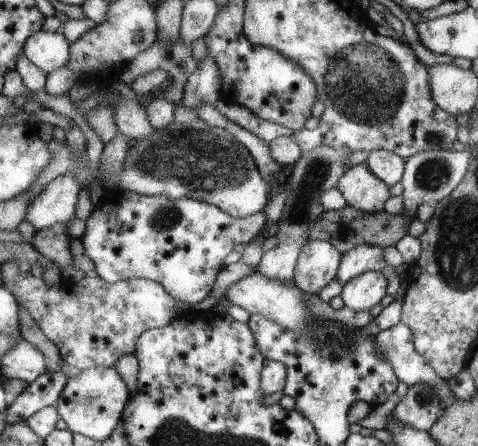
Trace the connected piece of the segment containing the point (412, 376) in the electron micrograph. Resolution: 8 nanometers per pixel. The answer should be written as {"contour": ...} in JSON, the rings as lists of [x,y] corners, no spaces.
{"contour":[[[400,321],[400,323],[394,327],[390,327],[390,329],[375,335],[374,351],[376,351],[376,355],[380,355],[384,361],[388,361],[388,363],[396,369],[399,381],[404,382],[408,388],[414,387],[414,385],[418,385],[418,383],[424,383],[424,385],[432,387],[432,389],[438,393],[440,403],[443,406],[456,400],[453,399],[453,394],[450,392],[448,380],[444,379],[444,377],[440,377],[440,375],[438,375],[438,373],[428,364],[428,361],[416,351],[416,347],[414,347],[414,333],[412,333],[412,329],[410,329],[406,323]]]}

